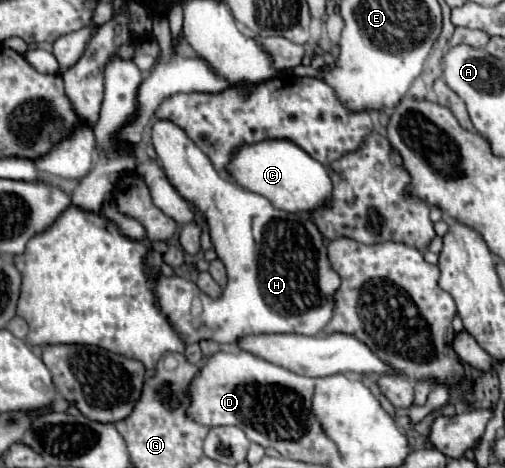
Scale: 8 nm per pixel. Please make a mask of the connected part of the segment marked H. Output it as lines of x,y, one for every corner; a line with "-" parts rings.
168,120
152,126
152,144
170,184
206,222
214,250
228,272
228,284
218,300
210,300
194,282
180,276
156,278
156,302
182,342
192,344
206,338
232,344
246,334
320,334
334,316
340,276
328,260
318,226
308,218
274,208
264,196
216,172
208,156

